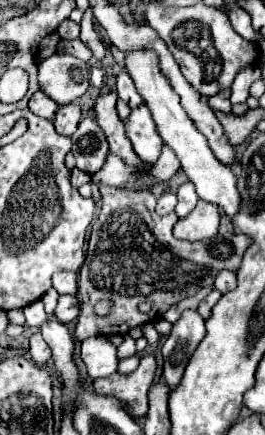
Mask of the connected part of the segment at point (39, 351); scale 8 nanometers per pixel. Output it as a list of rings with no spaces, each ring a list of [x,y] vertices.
[[[34,333],[34,335],[30,337],[30,355],[32,355],[32,359],[34,359],[38,365],[44,365],[44,363],[50,359],[50,355],[52,355],[48,343],[42,339],[40,333]]]

